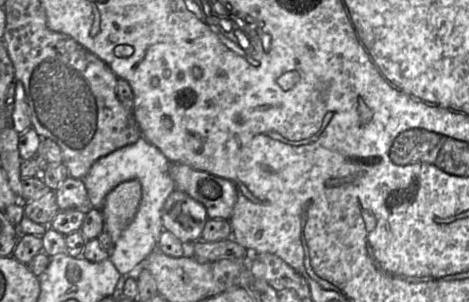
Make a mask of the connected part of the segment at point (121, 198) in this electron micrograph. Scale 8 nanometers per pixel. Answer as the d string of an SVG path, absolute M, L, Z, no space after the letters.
M139 180L124 181L110 191L100 210L112 242L117 242L122 231L134 219L142 198L142 186Z

